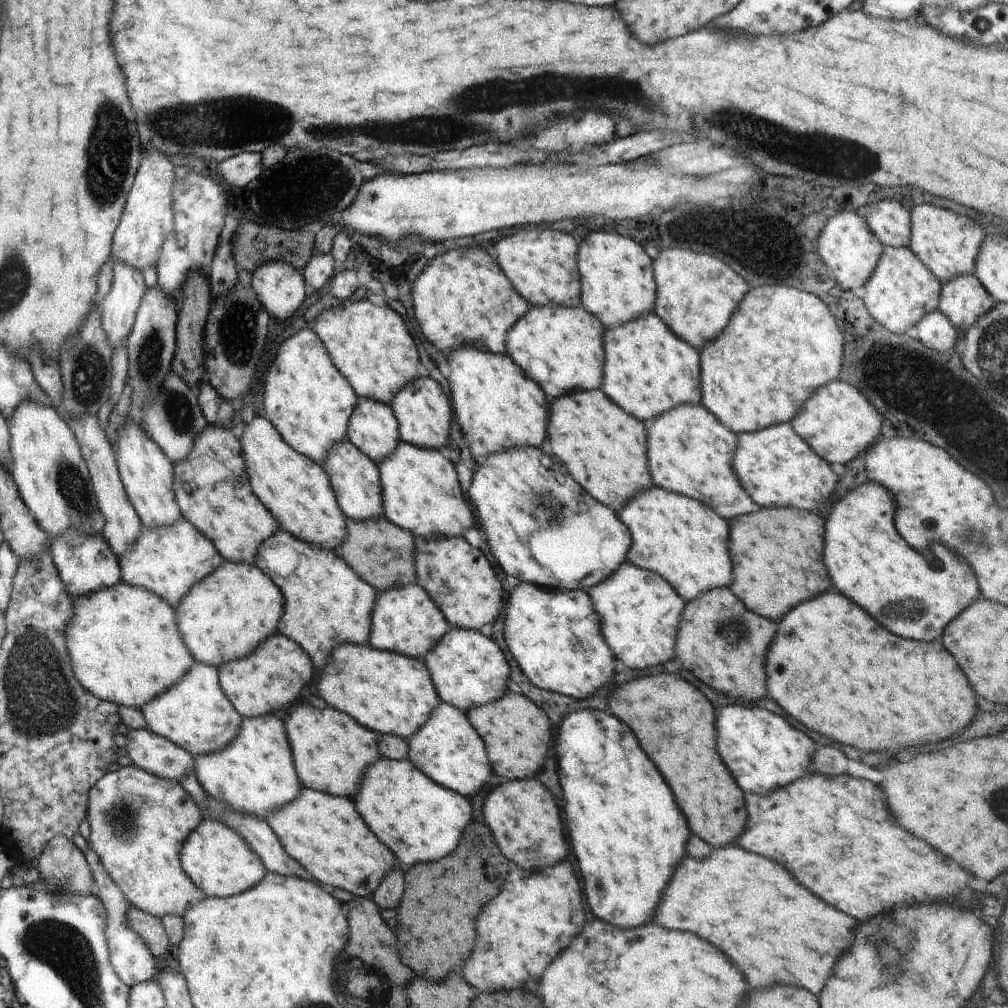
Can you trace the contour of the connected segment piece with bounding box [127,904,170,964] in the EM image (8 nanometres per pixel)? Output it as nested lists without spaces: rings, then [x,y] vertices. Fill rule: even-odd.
[[[131,904],[129,905],[130,908],[127,912],[129,924],[143,937],[156,960],[162,964],[164,961],[163,956],[166,954],[170,942],[161,918],[141,911]]]

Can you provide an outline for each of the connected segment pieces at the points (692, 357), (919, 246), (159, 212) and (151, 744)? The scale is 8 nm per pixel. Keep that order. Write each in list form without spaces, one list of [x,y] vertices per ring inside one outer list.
[[[654,312],[616,328],[605,329],[603,341],[605,365],[600,390],[624,409],[624,412],[648,424],[680,405],[701,404],[701,366],[698,350],[678,338]]]
[[[927,203],[915,206],[910,214],[911,233],[908,248],[942,284],[958,275],[975,274],[975,262],[987,234],[986,228],[982,228],[970,217]]]
[[[142,149],[143,160],[137,168],[135,179],[127,194],[126,208],[119,220],[120,228],[116,227],[116,252],[112,258],[129,265],[135,265],[140,271],[148,266],[157,266],[161,246],[164,242],[170,241],[174,234],[175,218],[173,214],[172,189],[175,183],[174,167],[170,160],[157,149]]]
[[[148,728],[130,729],[123,737],[123,746],[134,765],[163,779],[180,782],[195,766],[189,752]]]

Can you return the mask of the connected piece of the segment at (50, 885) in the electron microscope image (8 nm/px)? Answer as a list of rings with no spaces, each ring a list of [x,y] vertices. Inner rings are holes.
[[[54,836],[35,864],[42,875],[41,885],[54,894],[54,900],[64,897],[87,897],[95,892],[93,876],[86,862],[85,854],[68,837]]]

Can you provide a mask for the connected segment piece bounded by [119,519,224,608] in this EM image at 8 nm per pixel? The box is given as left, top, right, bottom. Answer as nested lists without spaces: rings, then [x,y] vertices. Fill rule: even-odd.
[[[184,519],[169,527],[157,529],[144,527],[132,548],[119,558],[119,567],[122,569],[122,582],[147,588],[174,608],[195,584],[212,574],[223,562],[222,555],[216,550],[212,541],[208,540],[199,530],[196,530],[194,525]]]

